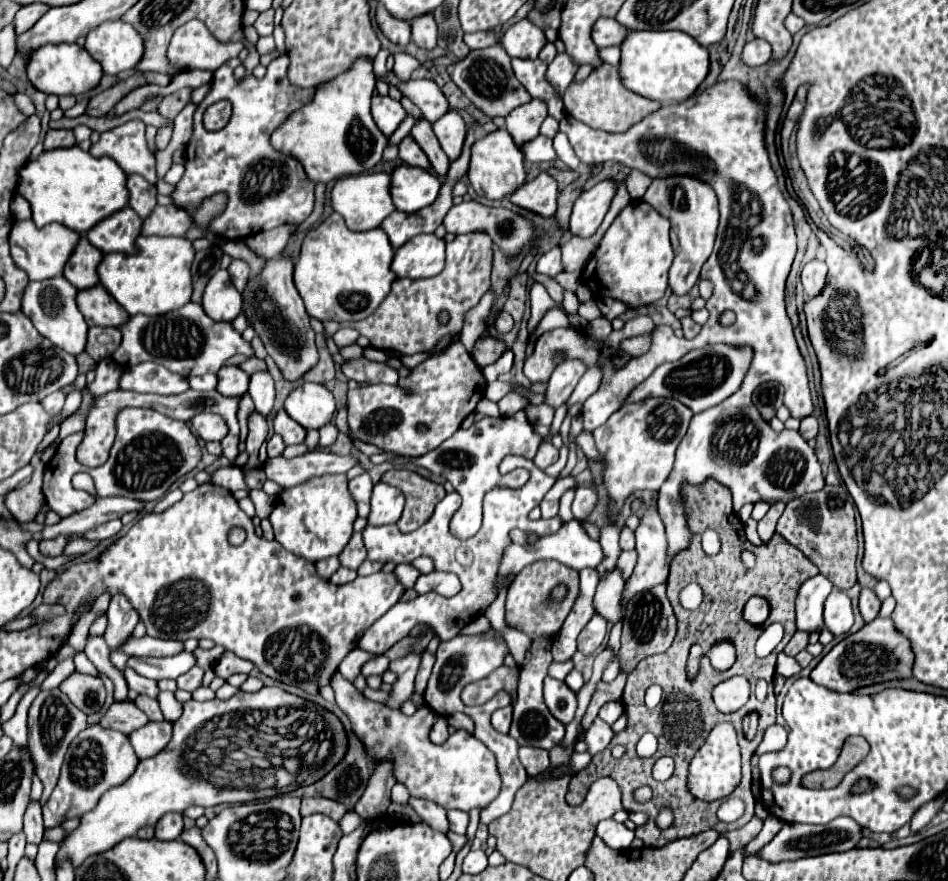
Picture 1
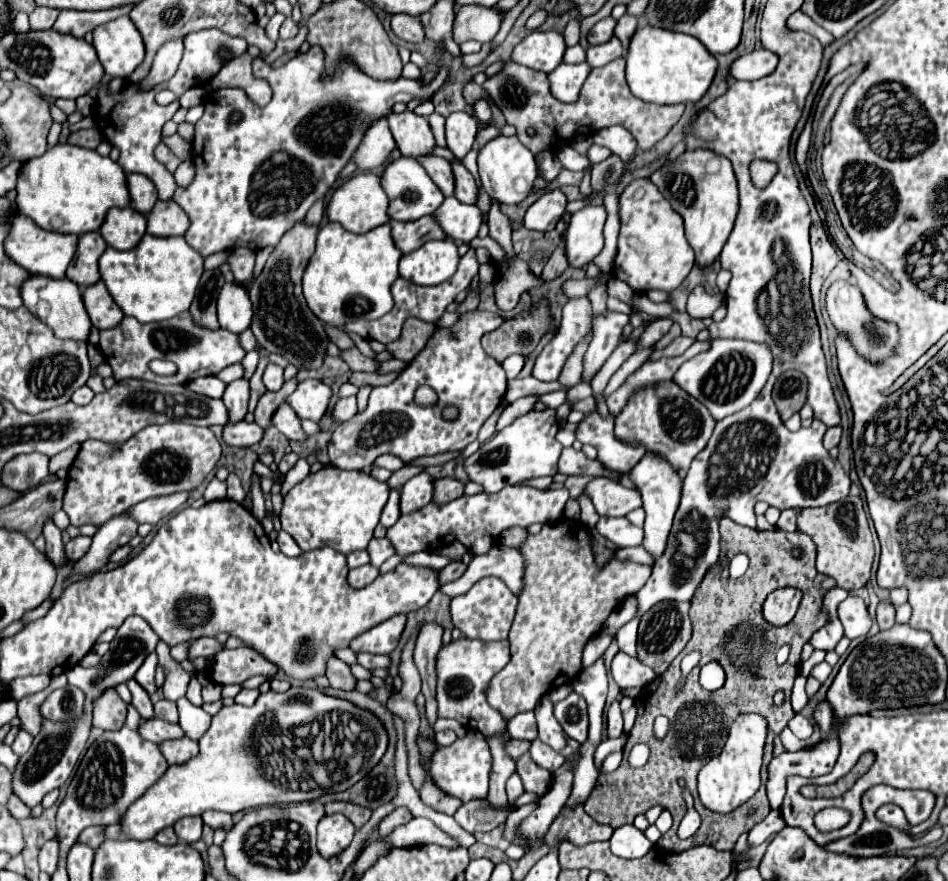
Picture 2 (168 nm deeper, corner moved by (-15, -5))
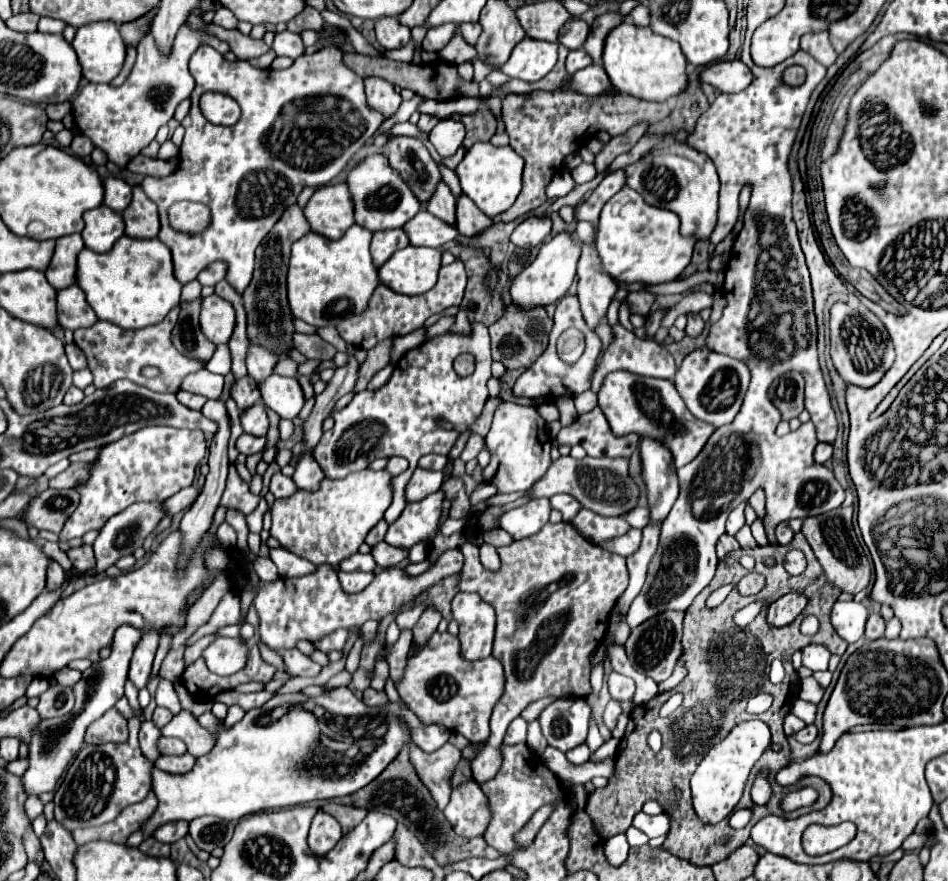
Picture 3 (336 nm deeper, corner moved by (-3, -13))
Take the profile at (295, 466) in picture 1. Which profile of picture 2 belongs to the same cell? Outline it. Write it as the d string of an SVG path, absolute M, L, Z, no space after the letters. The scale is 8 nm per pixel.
M383 454L383 456L379 456L379 458L371 464L371 468L387 468L387 470L391 470L391 472L399 470L401 466L403 466L403 462L399 462L399 458L393 456L393 454Z

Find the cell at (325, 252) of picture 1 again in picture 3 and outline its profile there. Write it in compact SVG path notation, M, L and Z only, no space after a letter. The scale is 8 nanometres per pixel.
M353 224L341 240L329 240L321 234L309 232L293 244L287 272L287 298L295 318L307 324L337 326L339 320L363 312L375 286L379 284L377 268L369 254L371 232Z

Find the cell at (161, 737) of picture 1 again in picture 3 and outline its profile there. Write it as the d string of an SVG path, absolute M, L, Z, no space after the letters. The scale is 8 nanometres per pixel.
M183 754L183 756L161 756L155 762L155 766L161 768L163 772L169 772L169 774L187 774L195 766L195 758L191 754Z

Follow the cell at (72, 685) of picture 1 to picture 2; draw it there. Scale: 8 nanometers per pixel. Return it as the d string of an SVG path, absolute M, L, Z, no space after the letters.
M115 690L101 692L93 700L93 726L103 730L119 730L127 716L127 704Z

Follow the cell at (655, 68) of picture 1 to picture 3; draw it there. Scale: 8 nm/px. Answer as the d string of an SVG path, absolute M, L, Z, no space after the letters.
M621 22L605 38L603 48L603 68L611 84L621 92L649 102L665 102L677 96L687 86L687 60L673 40L655 34L649 26L639 28L631 22Z

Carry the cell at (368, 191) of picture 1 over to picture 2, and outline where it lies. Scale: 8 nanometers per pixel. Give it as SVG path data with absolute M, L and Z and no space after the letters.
M361 172L353 178L349 178L345 184L341 184L335 190L335 194L329 202L329 208L327 208L327 216L331 222L339 222L349 232L365 234L369 230L373 230L375 226L391 222L391 218L387 216L387 208L389 208L389 200L387 200L387 194L383 192L381 176L375 172Z

